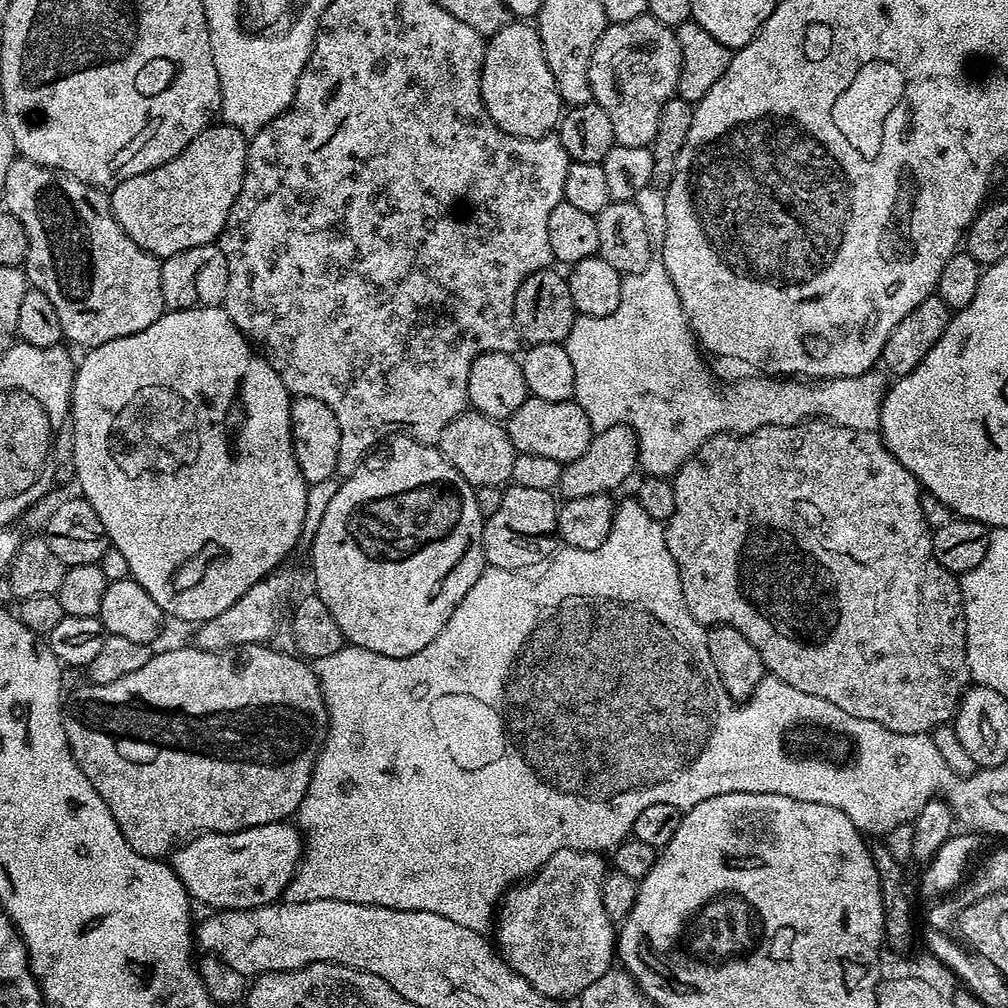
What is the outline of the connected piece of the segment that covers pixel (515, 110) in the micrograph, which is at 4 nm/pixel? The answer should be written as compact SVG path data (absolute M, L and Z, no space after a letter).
M509 22L502 26L502 30L487 37L480 93L486 114L490 114L490 118L494 118L506 134L514 134L518 138L538 138L549 135L559 125L562 101L558 86L554 82L554 74L550 74L550 66L546 66L540 33L531 23Z

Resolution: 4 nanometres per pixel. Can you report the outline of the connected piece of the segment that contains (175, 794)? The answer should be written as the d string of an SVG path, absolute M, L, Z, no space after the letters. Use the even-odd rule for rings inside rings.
M244 644L241 648L231 649L223 654L208 652L205 648L168 648L165 652L157 651L134 674L125 674L118 682L105 684L85 683L85 688L76 692L76 697L67 701L64 709L64 725L74 762L90 778L90 786L102 794L102 802L118 822L122 838L138 854L149 858L164 858L177 846L189 841L201 832L237 832L254 826L279 824L295 817L302 798L312 781L312 771L320 749L328 736L328 707L324 701L324 691L316 677L315 667L305 662L299 655L287 656L284 652L268 644Z

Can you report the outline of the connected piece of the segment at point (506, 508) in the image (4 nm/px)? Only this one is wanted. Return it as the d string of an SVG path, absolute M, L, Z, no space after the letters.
M517 484L505 487L498 510L487 516L484 522L482 546L485 561L493 568L506 570L542 563L553 555L552 540L554 544L559 513L558 500L552 492L530 490Z

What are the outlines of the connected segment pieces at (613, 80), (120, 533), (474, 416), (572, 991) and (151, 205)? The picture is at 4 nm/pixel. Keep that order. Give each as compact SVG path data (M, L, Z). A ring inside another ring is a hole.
M647 14L630 18L630 22L609 23L594 46L588 77L593 101L614 122L614 138L618 144L643 148L651 145L654 134L658 134L662 106L676 96L681 66L682 50L669 25Z
M201 306L199 308L187 308L186 310L165 311L164 315L158 318L158 322L150 322L150 326L146 326L146 330L138 330L138 334L130 334L126 338L114 338L114 342L106 342L97 348L89 348L83 355L84 361L79 361L76 364L76 377L72 387L72 407L70 409L72 464L76 467L76 480L80 483L79 495L86 502L90 502L90 506L94 506L94 514L98 514L98 518L102 518L102 526L106 526L106 534L111 547L122 550L122 555L126 557L129 577L138 581L142 586L142 590L146 590L146 594L150 594L150 598L154 598L154 602L158 602L158 606L163 610L165 617L172 619L173 616L176 620L185 620L186 623L192 624L191 626L199 626L205 620L218 618L218 614L222 614L222 610L230 610L230 606L234 606L234 602L238 602L238 598L242 598L242 594L246 594L246 590L250 590L250 586L254 586L259 580L263 580L265 576L273 575L279 569L276 567L291 554L292 547L301 543L300 535L306 518L306 498L308 497L309 484L304 480L304 475L298 466L294 446L292 445L293 397L290 395L287 386L282 382L282 378L272 369L272 365L240 333L238 326L234 326L230 314L222 306Z
M465 410L450 422L450 426L446 426L446 430L442 430L438 447L450 466L454 466L454 470L458 470L458 474L462 474L462 478L466 478L475 489L482 486L498 488L511 481L518 453L510 442L507 427L499 420L486 418L486 414L475 410Z
M572 848L566 850L558 850L558 854L550 857L542 867L536 871L536 875L531 877L527 882L521 883L519 887L513 886L508 889L502 900L502 907L498 912L498 923L495 925L494 944L505 962L522 978L526 978L526 982L530 982L530 986L534 986L534 990L538 990L542 994L546 994L551 1000L561 1002L567 1001L567 996L572 998L579 997L581 992L586 990L586 986L590 986L590 982L598 982L598 978L602 978L602 974L606 974L613 967L614 949L616 946L617 929L614 922L606 914L606 906L602 904L602 882L606 875L606 860L599 852L576 852Z
M213 122L182 154L162 166L111 189L114 218L151 256L173 256L194 246L219 241L230 210L242 190L249 137L233 124Z

